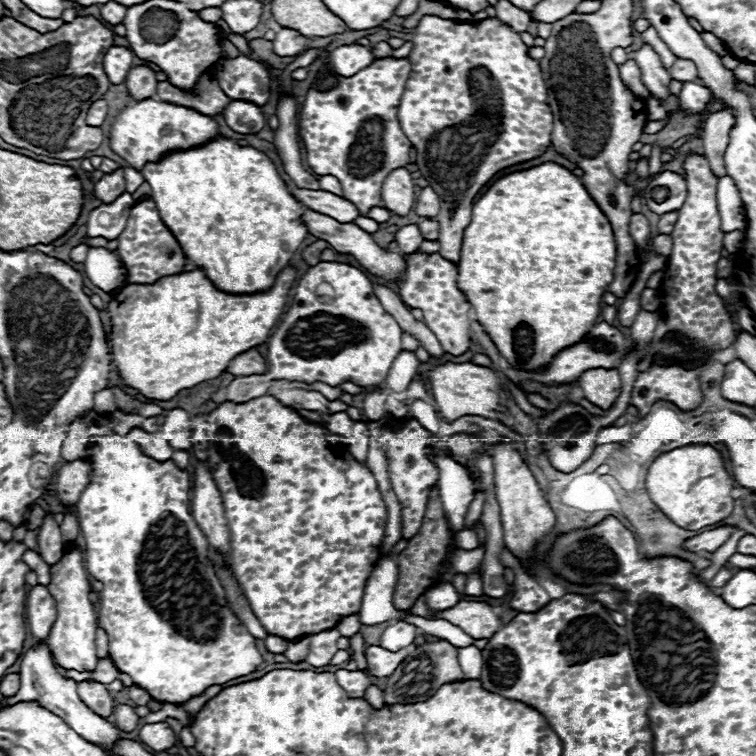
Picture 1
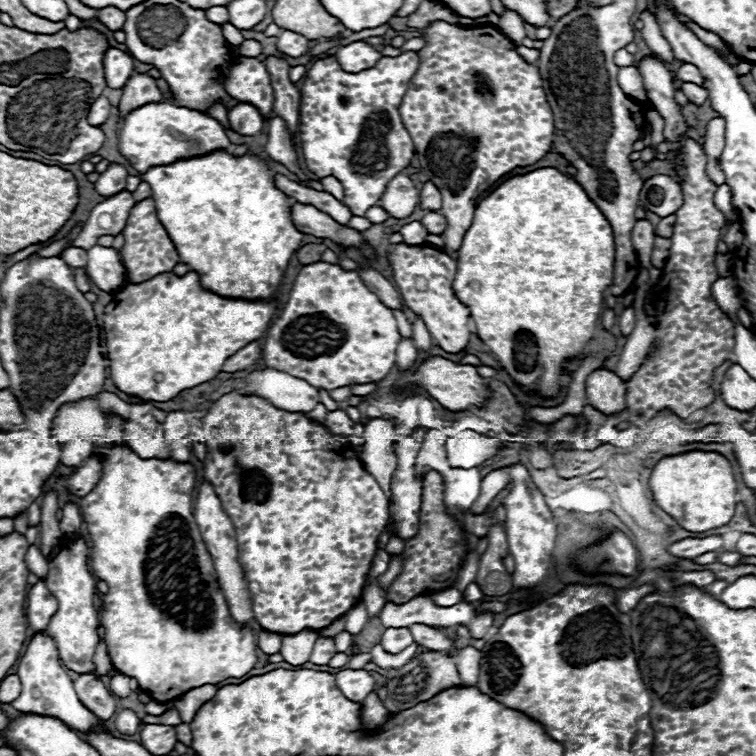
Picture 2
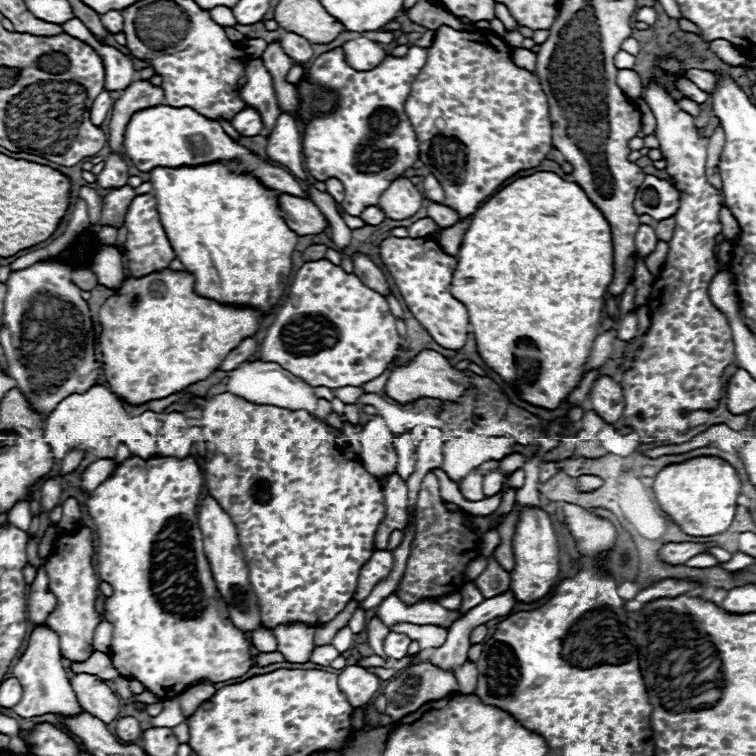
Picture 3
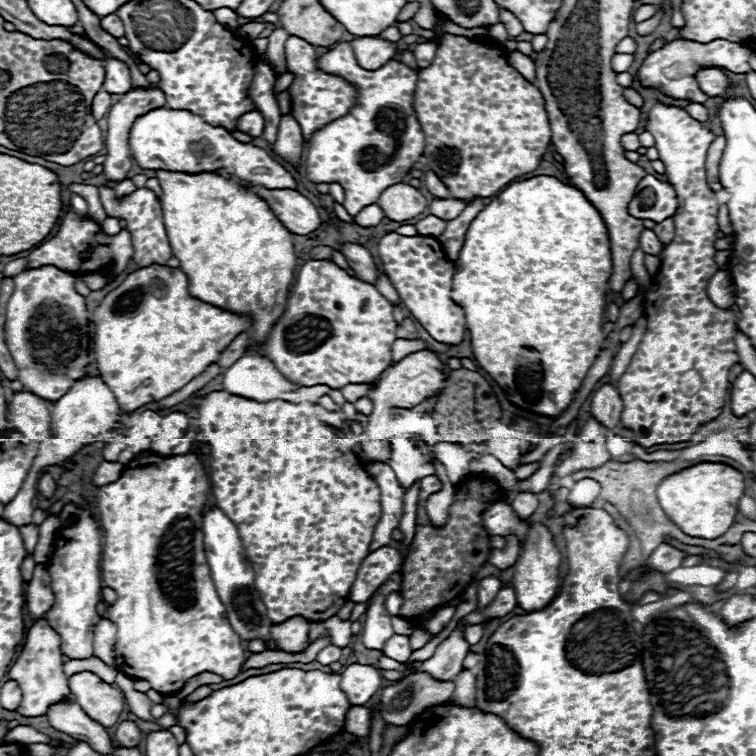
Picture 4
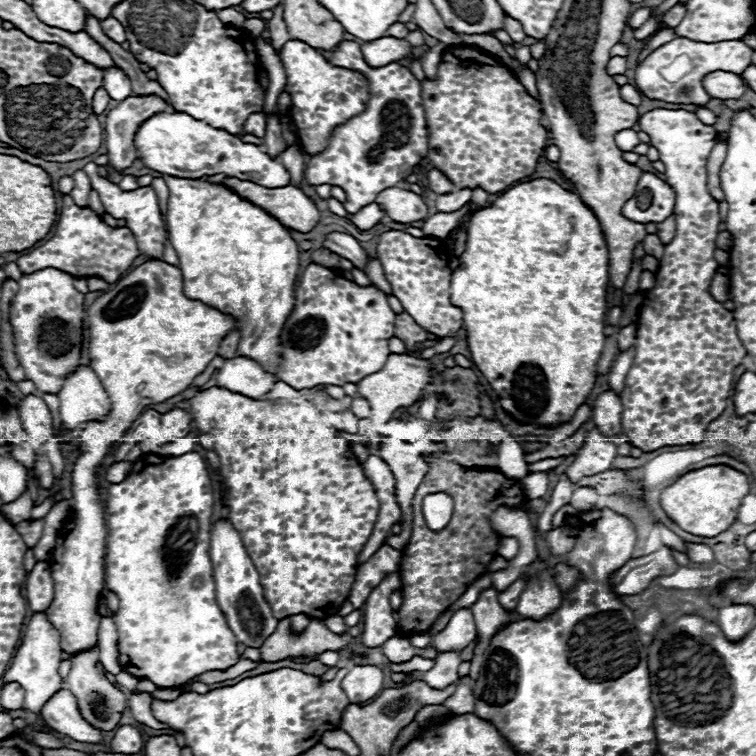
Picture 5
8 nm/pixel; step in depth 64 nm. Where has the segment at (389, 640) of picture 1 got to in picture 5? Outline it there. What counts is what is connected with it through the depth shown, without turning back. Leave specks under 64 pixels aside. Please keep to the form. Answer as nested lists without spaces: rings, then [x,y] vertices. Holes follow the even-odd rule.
[[[392,636],[390,640],[386,640],[382,644],[384,656],[392,662],[392,664],[404,664],[410,662],[416,656],[416,648],[410,644],[408,638],[400,638],[400,636]]]

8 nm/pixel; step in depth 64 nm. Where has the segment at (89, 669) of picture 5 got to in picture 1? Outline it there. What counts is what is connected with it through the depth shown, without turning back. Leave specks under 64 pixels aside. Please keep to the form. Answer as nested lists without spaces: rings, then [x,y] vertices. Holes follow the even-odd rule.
[[[82,680],[76,684],[80,700],[96,714],[100,714],[102,718],[108,718],[114,712],[114,700],[110,696],[110,692],[106,690],[104,684],[94,682],[94,680]]]

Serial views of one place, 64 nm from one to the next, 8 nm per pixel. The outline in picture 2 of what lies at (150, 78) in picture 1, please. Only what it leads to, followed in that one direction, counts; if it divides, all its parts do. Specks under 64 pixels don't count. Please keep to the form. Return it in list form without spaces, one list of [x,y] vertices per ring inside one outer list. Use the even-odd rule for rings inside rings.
[[[136,74],[132,76],[126,86],[122,88],[122,98],[118,104],[118,118],[124,120],[128,112],[150,104],[150,102],[162,102],[162,92],[156,86],[156,80],[146,76],[146,74]]]

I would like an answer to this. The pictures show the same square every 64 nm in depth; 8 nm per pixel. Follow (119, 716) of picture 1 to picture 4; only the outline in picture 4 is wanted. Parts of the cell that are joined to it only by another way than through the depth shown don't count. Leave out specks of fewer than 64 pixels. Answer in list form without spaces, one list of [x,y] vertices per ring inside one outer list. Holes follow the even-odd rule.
[[[130,720],[120,722],[114,734],[114,742],[118,748],[138,748],[142,744],[142,732]]]

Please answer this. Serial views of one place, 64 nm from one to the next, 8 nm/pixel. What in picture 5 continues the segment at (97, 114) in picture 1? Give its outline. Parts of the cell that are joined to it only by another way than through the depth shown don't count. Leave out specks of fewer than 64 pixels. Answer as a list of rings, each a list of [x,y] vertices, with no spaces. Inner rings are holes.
[[[98,88],[98,90],[96,90],[96,94],[94,94],[94,98],[92,98],[92,108],[96,110],[96,114],[102,114],[102,112],[106,110],[108,100],[110,100],[108,92],[106,92],[104,88]]]

